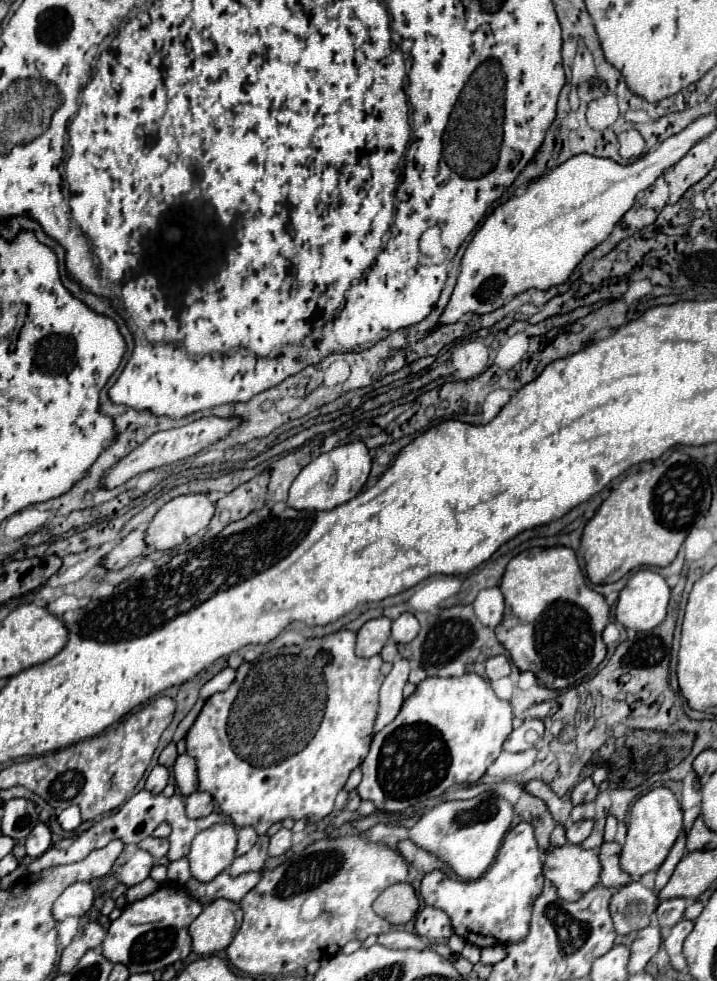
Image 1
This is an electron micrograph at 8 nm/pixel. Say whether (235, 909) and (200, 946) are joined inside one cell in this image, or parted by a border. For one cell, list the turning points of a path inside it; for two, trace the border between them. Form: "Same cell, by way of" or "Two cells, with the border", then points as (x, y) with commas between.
Same cell, by way of (219, 919), (205, 936)

